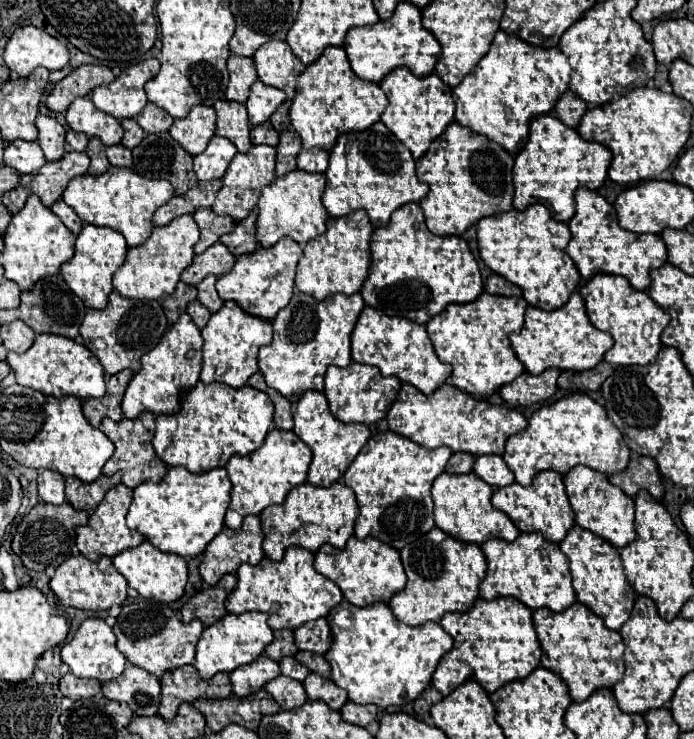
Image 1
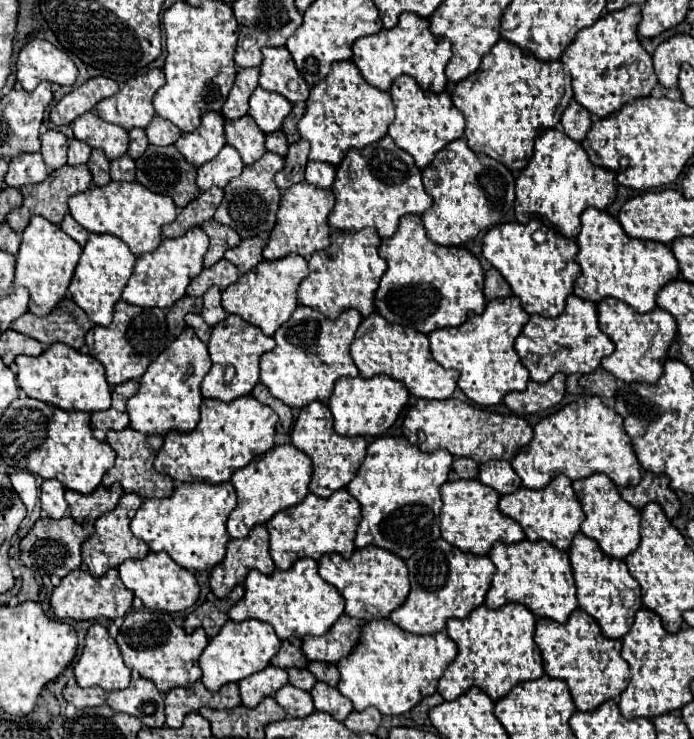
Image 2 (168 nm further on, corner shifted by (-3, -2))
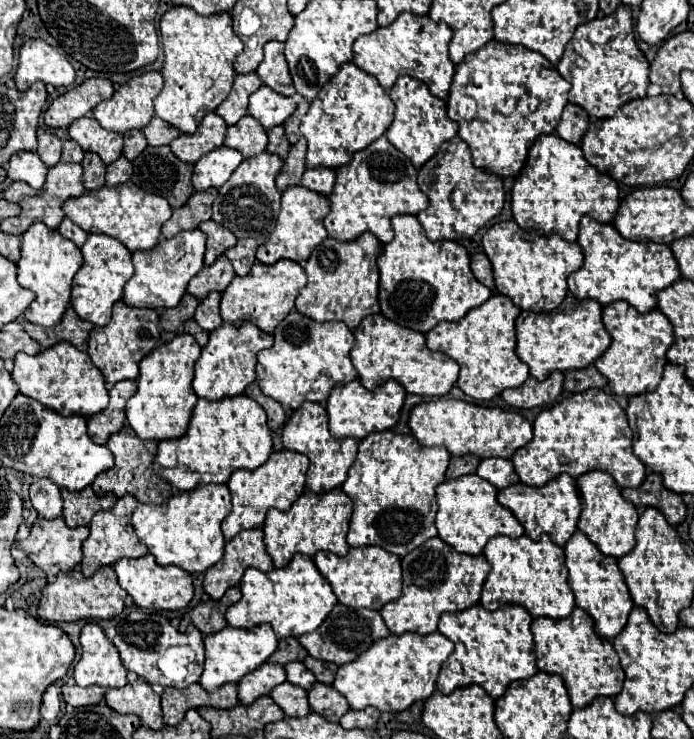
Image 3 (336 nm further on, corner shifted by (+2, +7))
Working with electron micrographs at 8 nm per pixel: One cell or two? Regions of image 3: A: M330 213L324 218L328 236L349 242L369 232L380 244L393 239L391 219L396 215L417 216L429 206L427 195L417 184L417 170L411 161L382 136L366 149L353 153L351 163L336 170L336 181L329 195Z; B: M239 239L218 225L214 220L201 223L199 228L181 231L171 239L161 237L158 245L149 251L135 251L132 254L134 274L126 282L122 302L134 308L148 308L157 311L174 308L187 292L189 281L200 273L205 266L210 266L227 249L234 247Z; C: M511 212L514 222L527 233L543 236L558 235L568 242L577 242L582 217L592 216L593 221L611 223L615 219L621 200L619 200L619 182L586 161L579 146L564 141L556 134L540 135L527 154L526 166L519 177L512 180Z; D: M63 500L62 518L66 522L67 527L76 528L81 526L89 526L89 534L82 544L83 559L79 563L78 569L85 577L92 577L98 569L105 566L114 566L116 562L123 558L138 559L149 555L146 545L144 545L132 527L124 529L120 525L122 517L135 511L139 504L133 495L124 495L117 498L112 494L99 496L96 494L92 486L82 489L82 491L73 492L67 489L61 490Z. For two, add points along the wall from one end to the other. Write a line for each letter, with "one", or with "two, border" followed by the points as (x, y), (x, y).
A: one
B: two, border (199, 227), (206, 237), (203, 257), (205, 265)
C: one
D: two, border (117, 498), (110, 508), (99, 510), (90, 519), (89, 526)

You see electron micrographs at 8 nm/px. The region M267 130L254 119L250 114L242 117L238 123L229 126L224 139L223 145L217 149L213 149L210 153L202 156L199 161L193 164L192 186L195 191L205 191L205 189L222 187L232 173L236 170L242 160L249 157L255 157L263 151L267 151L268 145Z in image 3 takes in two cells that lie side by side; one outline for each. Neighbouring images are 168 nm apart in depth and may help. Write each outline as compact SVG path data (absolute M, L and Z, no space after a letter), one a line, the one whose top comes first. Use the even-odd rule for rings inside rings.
M247 114L238 123L228 127L223 144L230 149L236 149L244 158L249 158L267 151L268 142L267 130Z
M224 144L210 153L202 156L193 164L192 186L195 191L222 187L238 165L244 160L244 156L236 149L230 149Z

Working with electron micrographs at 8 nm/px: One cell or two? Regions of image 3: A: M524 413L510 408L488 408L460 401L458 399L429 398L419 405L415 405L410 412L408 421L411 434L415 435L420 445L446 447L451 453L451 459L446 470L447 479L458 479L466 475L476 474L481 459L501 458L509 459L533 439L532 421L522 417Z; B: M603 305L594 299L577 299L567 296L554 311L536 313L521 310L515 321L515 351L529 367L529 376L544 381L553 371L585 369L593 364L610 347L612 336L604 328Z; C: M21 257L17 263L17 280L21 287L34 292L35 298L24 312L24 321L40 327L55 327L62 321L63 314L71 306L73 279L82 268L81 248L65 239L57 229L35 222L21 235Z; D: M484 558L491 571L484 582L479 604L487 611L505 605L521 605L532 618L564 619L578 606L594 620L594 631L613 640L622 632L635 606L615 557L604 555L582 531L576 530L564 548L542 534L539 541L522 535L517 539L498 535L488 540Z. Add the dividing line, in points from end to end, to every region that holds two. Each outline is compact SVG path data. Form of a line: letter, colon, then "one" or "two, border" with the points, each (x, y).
A: two, border (451, 456), (470, 453), (481, 458)
B: one
C: one
D: two, border (563, 548), (564, 563), (567, 569), (567, 584), (573, 593), (576, 605)

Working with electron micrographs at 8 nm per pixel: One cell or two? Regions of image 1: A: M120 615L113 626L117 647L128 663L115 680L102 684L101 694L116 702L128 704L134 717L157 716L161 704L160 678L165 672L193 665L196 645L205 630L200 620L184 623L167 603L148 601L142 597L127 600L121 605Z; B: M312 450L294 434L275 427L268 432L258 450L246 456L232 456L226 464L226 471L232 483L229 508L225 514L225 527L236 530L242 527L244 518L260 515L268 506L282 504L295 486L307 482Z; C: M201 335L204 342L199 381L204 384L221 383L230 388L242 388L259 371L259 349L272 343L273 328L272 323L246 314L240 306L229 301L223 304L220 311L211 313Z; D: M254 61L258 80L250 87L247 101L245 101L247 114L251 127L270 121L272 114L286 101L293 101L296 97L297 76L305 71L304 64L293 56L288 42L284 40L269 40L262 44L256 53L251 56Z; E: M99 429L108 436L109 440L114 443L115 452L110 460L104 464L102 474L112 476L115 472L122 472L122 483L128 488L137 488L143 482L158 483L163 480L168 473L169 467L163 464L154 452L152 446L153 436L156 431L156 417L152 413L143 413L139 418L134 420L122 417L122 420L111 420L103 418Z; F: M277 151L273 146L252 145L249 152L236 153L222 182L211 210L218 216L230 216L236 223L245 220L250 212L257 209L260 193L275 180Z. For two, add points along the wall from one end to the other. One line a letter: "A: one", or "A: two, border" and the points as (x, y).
A: two, border (128, 662), (143, 668), (159, 678)
B: one
C: one
D: two, border (258, 79), (268, 85), (278, 87), (287, 98)
E: one
F: one

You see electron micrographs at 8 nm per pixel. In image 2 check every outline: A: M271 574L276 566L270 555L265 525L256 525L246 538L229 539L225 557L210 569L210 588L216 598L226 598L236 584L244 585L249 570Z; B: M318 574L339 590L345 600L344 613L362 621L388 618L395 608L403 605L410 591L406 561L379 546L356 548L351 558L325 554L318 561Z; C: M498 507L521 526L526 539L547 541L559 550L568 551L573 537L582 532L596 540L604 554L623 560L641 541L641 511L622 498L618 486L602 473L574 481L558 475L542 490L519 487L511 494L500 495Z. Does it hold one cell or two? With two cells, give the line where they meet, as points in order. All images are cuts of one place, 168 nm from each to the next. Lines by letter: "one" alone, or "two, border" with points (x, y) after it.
A: one
B: one
C: two, border (572, 481), (572, 489), (584, 513), (583, 520), (579, 526), (580, 531)

